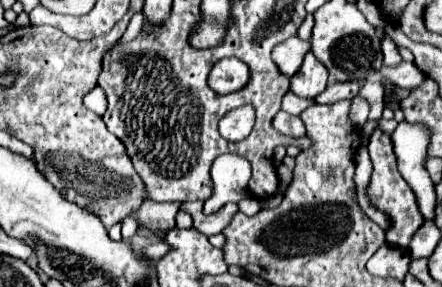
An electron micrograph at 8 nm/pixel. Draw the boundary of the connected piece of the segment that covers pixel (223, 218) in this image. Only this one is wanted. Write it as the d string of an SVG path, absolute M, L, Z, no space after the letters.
M184 203L184 207L194 219L193 227L198 227L198 231L208 237L216 235L216 233L222 233L222 229L228 227L232 217L238 213L238 205L236 203L226 203L220 211L216 211L212 215L204 215L200 203Z

